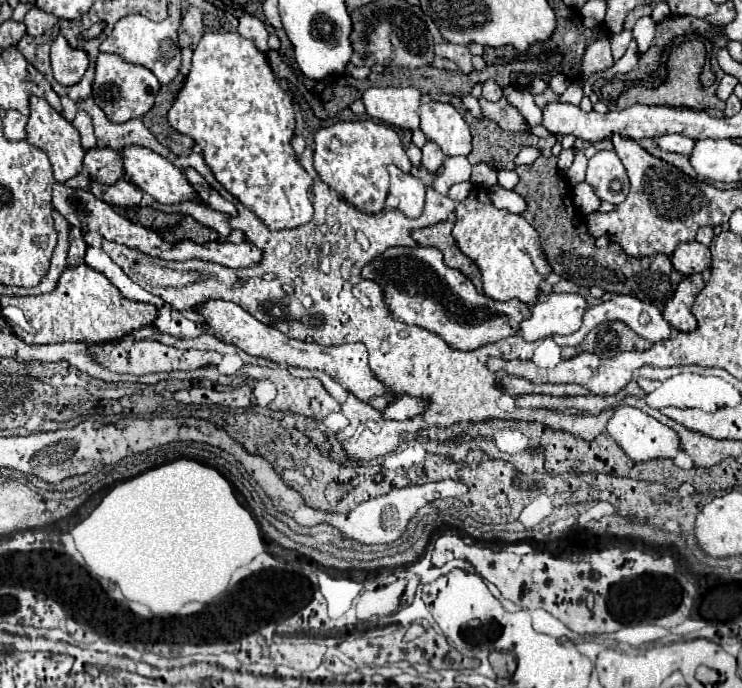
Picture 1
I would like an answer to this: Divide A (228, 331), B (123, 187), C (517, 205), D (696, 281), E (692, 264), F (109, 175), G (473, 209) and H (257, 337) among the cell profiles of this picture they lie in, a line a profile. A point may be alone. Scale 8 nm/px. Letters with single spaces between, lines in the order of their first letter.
A H
B
C
D
E
F
G

